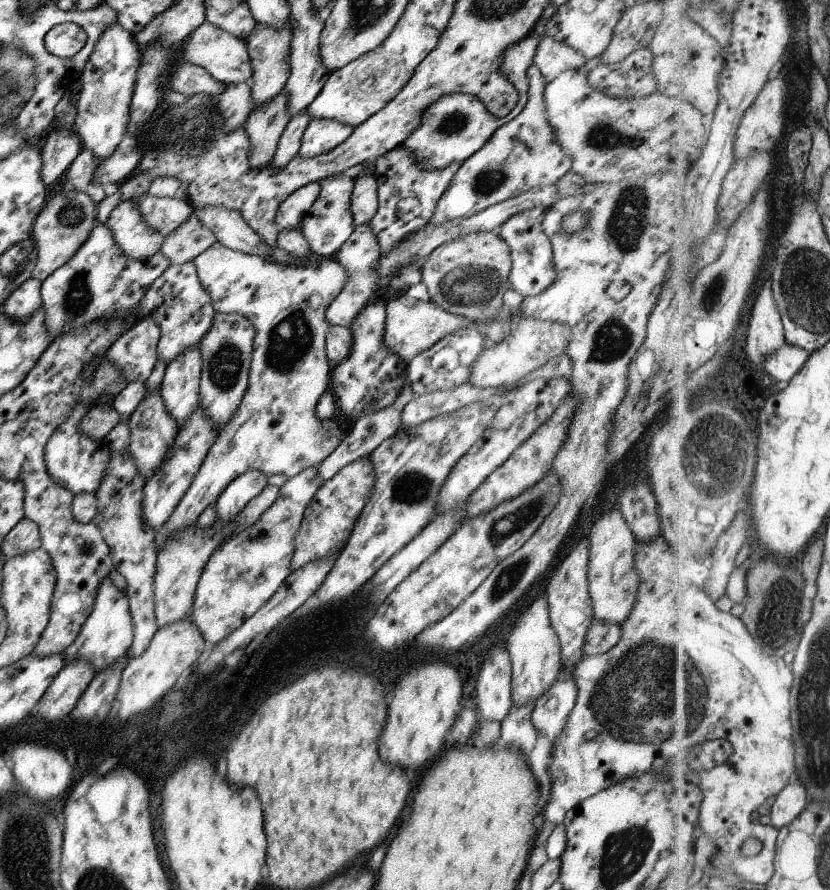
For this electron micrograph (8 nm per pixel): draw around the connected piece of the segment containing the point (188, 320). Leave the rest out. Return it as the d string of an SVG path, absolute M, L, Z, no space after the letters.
M189 261L180 265L169 265L153 280L138 302L138 312L141 318L149 317L159 327L156 355L167 364L185 348L198 346L198 342L211 326L214 310L207 289L199 282L194 262Z

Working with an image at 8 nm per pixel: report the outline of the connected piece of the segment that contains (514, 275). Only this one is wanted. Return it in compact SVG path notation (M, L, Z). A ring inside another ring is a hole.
M549 206L531 207L513 213L501 226L498 226L497 236L505 241L510 248L512 265L509 271L510 288L517 291L523 298L532 298L545 290L555 280L556 272L552 261L550 242L544 236L542 222Z

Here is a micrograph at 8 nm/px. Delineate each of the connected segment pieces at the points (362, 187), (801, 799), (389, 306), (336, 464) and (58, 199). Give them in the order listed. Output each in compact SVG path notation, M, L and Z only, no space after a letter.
M366 173L353 178L353 186L350 194L350 211L353 224L369 223L378 207L377 181L375 174Z
M795 777L776 796L771 806L770 820L773 826L782 829L793 822L809 803L809 791L801 778Z
M401 294L384 299L384 303L385 320L382 343L386 351L397 356L398 359L410 360L420 352L431 348L439 339L450 335L450 332L473 326L473 322L465 317L452 315L434 305L431 300L423 302Z
M406 379L403 381L402 387L398 390L398 395L388 407L379 409L371 414L359 417L356 422L353 422L349 434L341 439L339 446L323 462L320 462L316 468L317 474L323 481L329 480L340 468L346 464L353 462L359 457L369 455L372 450L386 438L394 436L400 430L400 414L402 408L407 404L407 401L413 396L410 382Z
M61 183L57 188L57 194L43 205L32 226L31 239L35 240L37 246L37 263L30 276L40 281L63 266L76 253L90 235L96 220L96 206L85 193L65 183Z

